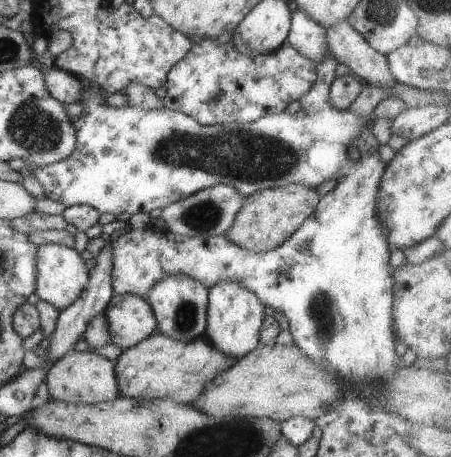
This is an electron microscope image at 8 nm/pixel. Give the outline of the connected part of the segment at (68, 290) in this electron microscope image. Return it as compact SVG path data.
M46 244L37 249L37 280L35 293L39 299L48 301L58 311L66 309L76 301L88 287L89 269L86 261L80 256L80 250L60 244Z

